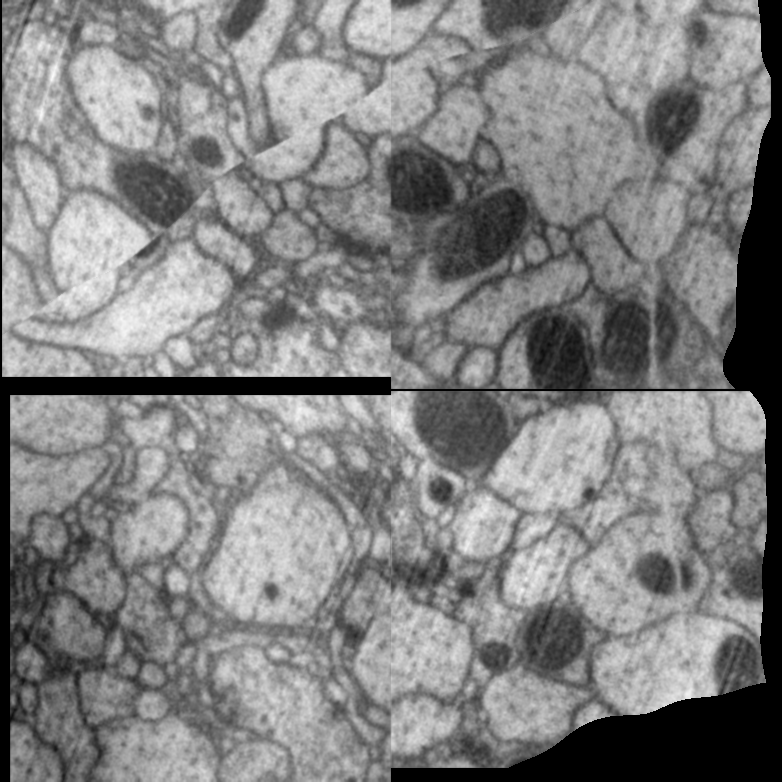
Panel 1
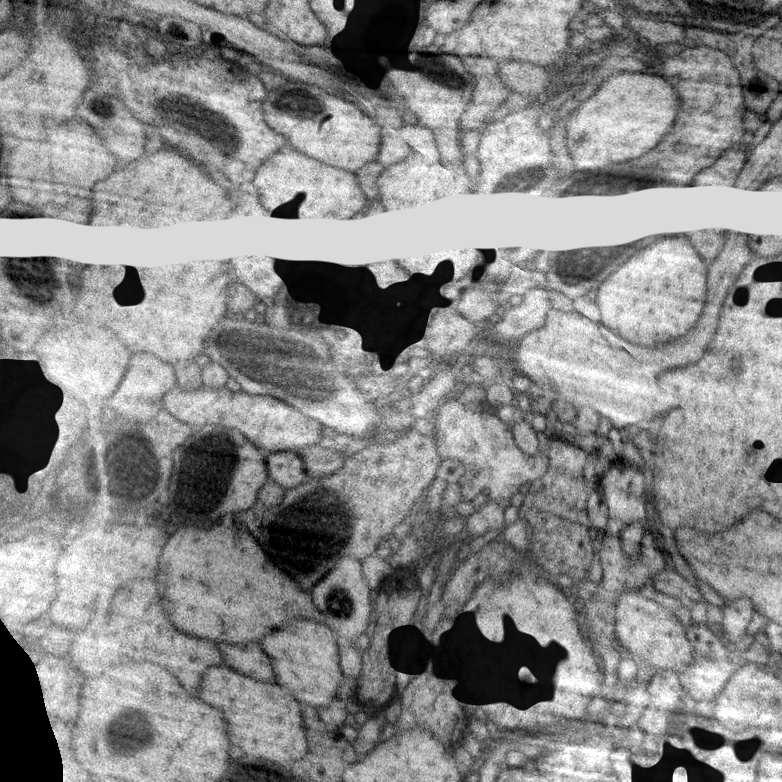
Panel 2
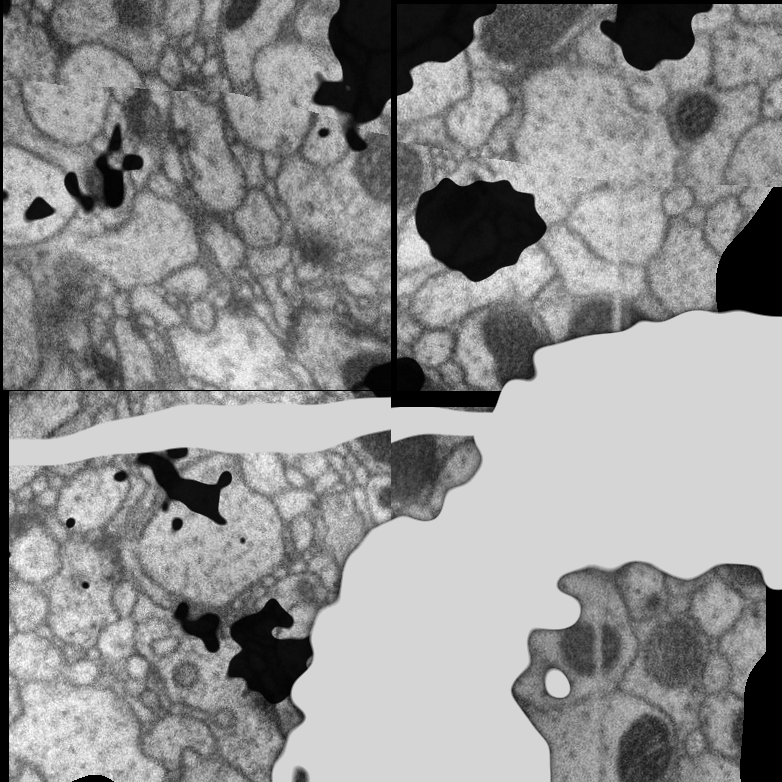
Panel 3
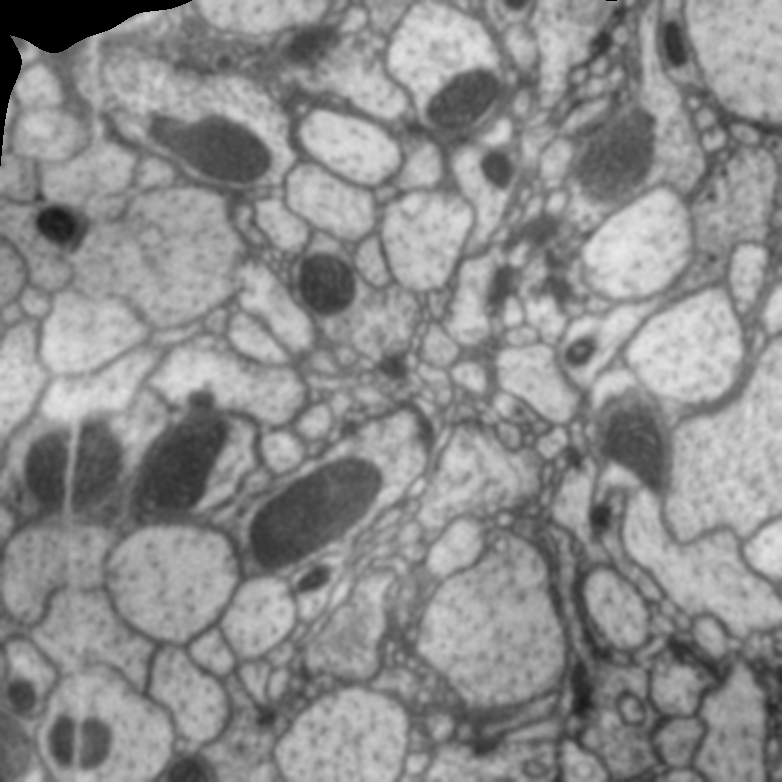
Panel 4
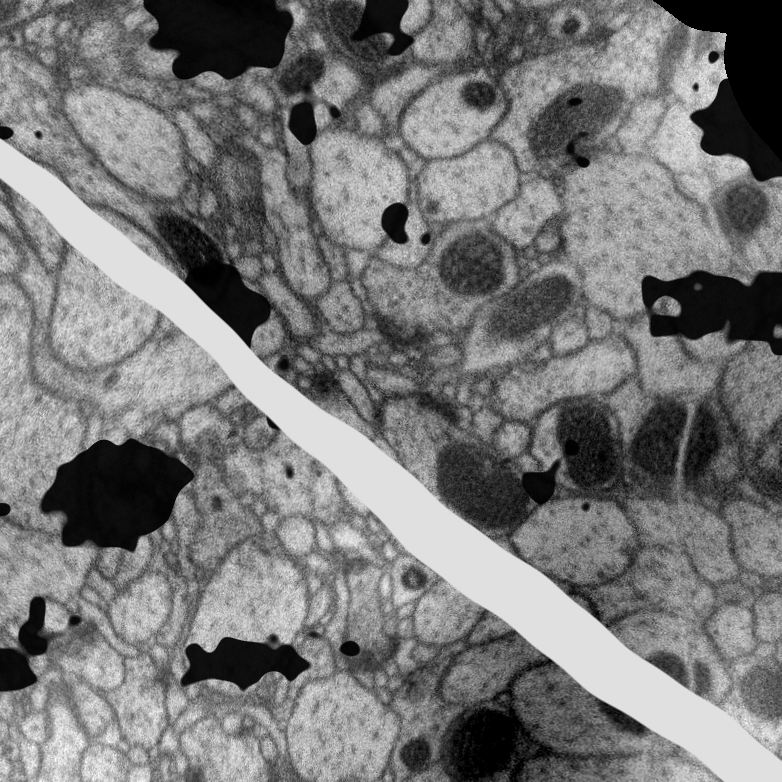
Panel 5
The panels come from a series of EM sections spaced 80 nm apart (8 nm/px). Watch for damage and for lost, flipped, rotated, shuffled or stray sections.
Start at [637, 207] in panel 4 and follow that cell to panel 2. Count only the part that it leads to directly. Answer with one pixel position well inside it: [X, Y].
[624, 123]

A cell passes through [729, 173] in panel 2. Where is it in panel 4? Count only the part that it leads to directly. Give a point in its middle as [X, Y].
[749, 278]

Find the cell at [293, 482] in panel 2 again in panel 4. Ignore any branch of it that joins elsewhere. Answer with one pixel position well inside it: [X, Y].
[283, 450]

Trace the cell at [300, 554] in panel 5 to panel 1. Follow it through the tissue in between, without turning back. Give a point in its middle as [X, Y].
[314, 449]

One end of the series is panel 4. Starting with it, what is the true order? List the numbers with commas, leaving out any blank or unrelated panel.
4, 3, 5, 1, 2

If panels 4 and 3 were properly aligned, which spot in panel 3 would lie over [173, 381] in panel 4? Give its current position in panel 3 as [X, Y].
[540, 276]

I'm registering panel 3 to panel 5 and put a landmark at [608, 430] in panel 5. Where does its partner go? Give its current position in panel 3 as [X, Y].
[532, 328]

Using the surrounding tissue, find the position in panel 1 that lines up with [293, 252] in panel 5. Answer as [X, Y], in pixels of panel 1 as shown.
[231, 198]

